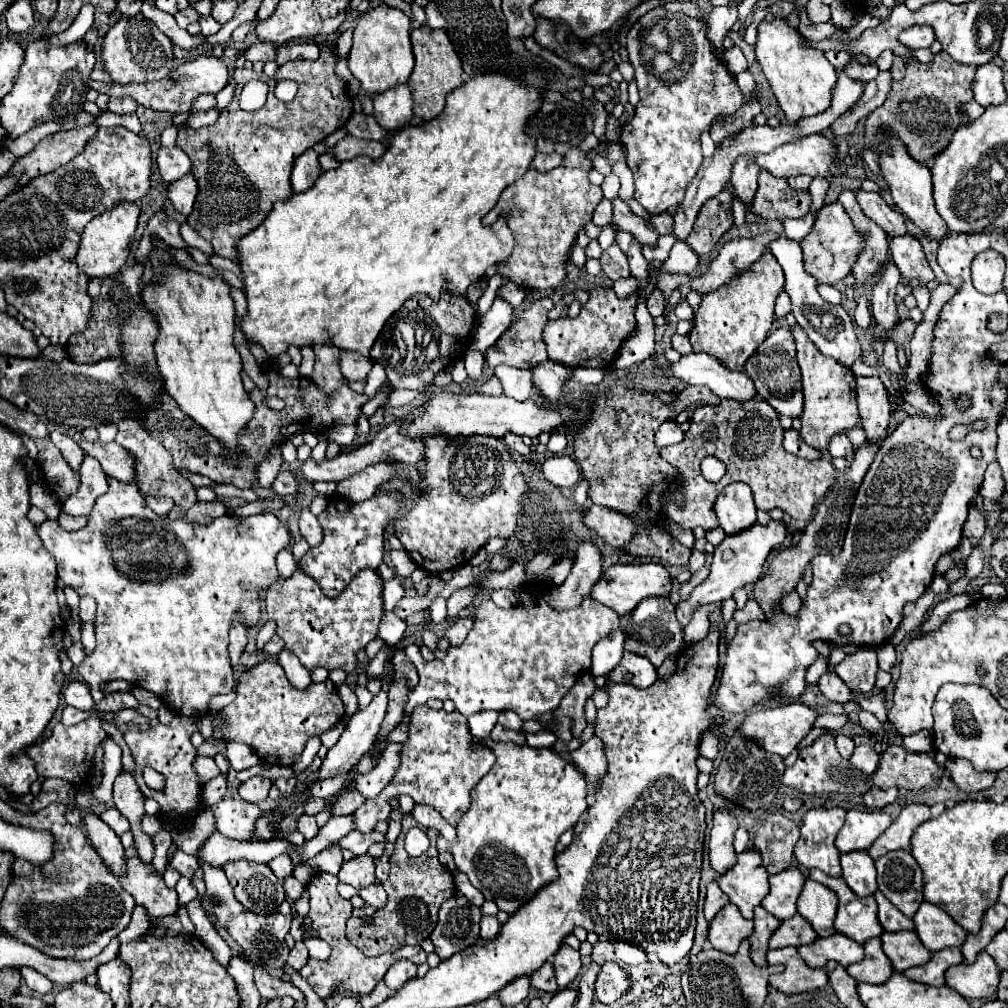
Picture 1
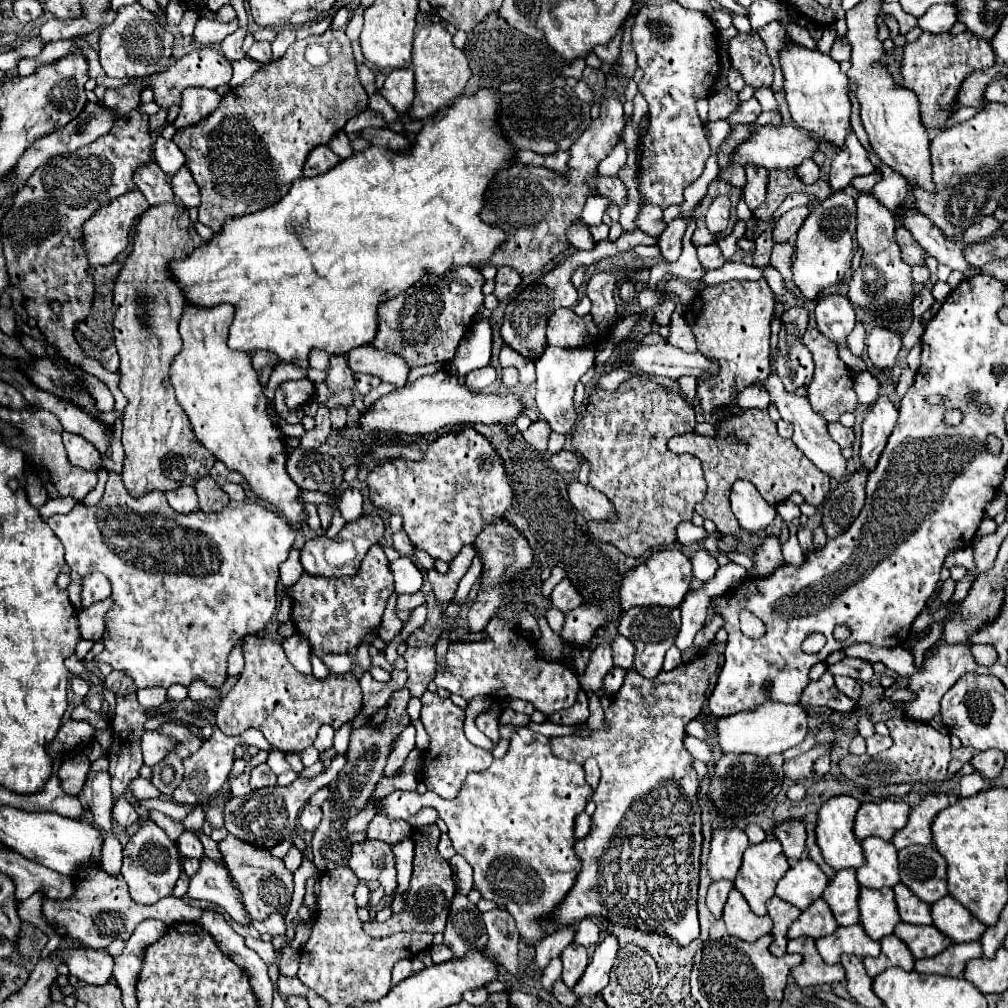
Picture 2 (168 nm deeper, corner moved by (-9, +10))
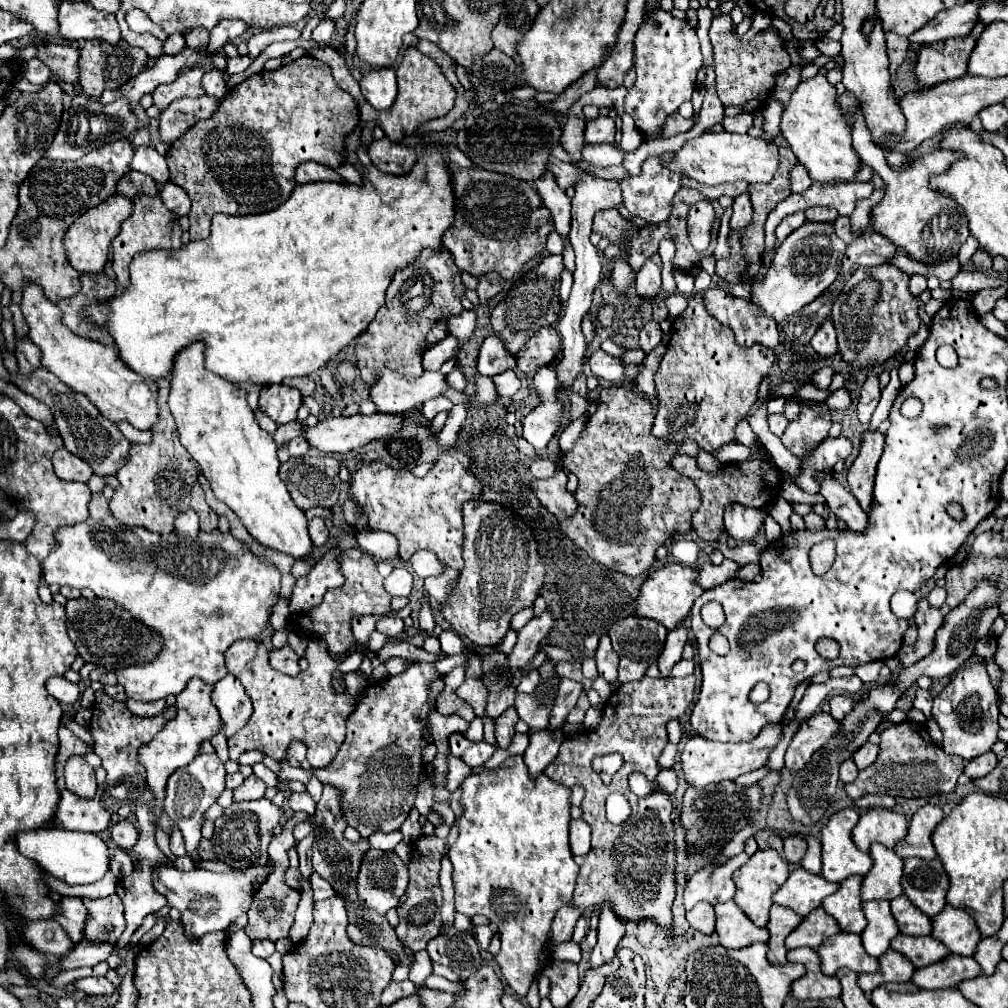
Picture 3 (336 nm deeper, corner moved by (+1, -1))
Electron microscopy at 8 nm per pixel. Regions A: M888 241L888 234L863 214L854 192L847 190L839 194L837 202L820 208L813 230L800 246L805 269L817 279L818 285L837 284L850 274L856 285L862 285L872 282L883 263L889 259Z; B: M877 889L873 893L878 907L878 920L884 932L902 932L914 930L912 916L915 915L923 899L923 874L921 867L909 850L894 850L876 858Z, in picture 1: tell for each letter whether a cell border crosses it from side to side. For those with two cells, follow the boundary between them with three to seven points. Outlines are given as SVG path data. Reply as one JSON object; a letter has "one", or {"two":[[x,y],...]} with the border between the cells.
{"A":{"two":[[838,200],[852,223],[867,237],[864,248],[852,268],[852,273]]},"B":{"two":[[877,891],[880,891],[899,910],[911,918]]}}

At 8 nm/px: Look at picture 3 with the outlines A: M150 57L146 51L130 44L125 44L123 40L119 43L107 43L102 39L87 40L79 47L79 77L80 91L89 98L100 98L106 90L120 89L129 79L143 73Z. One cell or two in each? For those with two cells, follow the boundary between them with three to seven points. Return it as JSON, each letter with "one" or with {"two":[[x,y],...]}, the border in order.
{"A":"one"}

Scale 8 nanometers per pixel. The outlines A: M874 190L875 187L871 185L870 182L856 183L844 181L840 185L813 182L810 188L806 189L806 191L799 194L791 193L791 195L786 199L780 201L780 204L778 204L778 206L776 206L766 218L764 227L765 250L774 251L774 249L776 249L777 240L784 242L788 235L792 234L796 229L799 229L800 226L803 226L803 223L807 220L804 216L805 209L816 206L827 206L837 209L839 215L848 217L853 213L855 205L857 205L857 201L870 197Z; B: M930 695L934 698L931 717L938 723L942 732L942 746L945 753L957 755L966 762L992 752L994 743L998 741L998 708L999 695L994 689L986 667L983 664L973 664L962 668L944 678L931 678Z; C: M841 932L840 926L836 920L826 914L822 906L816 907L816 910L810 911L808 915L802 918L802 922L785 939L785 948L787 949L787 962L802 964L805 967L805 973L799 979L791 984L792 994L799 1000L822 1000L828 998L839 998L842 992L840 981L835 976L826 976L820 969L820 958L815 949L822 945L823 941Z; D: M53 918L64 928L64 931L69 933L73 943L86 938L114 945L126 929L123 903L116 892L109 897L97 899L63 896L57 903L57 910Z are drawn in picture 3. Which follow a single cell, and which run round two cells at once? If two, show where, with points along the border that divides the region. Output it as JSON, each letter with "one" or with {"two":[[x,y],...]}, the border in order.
{"A":{"two":[[803,212],[798,210],[788,214],[775,227],[774,233],[777,239]]},"B":{"two":[[956,672],[946,685],[934,698]]},"C":{"two":[[787,950],[801,946],[809,946],[814,950]]},"D":{"two":[[82,898],[81,901],[86,910],[85,919],[81,926],[83,937]]}}

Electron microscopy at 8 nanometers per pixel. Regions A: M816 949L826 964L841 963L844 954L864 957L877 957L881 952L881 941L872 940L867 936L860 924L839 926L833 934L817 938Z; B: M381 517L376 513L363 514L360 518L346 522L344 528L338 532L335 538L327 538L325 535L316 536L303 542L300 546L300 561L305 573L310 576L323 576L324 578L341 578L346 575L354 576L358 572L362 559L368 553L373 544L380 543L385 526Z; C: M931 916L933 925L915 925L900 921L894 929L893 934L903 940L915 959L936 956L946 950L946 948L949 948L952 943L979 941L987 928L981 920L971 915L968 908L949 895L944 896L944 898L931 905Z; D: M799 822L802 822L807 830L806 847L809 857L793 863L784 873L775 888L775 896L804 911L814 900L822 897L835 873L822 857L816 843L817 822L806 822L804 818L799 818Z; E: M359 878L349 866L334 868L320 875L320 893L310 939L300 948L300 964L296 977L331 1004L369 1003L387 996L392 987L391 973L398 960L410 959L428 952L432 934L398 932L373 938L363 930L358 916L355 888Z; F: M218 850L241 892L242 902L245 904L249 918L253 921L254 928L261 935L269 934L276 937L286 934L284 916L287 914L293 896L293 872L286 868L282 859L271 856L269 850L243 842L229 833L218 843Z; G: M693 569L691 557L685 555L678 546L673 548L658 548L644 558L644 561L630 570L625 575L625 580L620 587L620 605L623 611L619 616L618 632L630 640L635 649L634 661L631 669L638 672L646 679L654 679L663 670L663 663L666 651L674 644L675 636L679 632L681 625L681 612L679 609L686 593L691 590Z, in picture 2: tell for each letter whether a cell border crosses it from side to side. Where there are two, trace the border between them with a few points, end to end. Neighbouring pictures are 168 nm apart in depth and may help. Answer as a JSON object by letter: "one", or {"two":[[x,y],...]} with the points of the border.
{"A":"one","B":"one","C":{"two":[[932,925],[935,925],[952,942]]},"D":{"two":[[808,857],[819,867],[830,877]]},"E":"one","F":{"two":[[283,917],[280,914],[271,914],[261,921],[253,921]]},"G":{"two":[[678,608],[655,604],[634,606],[623,610]]}}

